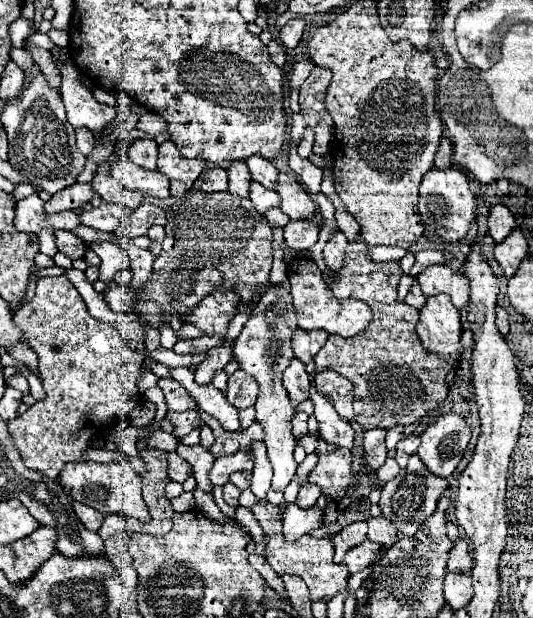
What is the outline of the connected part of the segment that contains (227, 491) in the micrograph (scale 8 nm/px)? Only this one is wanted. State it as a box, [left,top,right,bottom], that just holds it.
[224,483,240,507]

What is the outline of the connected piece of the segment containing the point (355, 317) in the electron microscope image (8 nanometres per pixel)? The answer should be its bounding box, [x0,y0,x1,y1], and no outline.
[288,257,372,337]

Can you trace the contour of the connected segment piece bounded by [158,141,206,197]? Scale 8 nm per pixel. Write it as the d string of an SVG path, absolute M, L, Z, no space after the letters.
M166 141L160 145L158 153L158 171L168 175L170 179L170 193L174 197L184 197L188 189L192 189L194 181L206 167L206 161L202 159L186 159L178 153L176 145L172 141Z

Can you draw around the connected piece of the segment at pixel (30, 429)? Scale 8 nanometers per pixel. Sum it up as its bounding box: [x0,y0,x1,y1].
[8,275,144,481]

